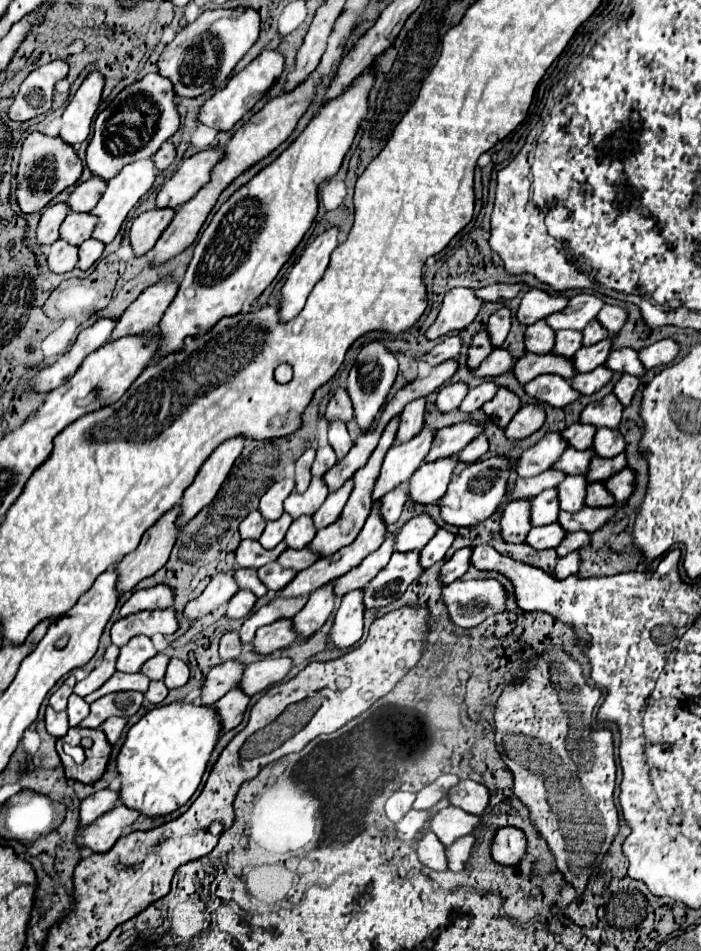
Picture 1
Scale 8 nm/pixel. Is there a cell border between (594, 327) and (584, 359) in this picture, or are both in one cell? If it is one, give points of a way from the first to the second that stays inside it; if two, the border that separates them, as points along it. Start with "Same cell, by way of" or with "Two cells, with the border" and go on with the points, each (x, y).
Two cells, with the border (583, 346), (594, 345), (594, 343), (599, 343), (600, 341), (603, 341), (604, 339), (607, 339), (609, 336), (611, 336)

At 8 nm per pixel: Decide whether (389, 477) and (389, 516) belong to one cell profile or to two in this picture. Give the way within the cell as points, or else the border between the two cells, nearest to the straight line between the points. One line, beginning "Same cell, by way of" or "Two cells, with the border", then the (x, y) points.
Two cells, with the border (381, 499), (384, 498), (384, 495), (387, 495), (390, 491), (395, 490), (396, 487), (399, 487), (402, 483), (409, 482)

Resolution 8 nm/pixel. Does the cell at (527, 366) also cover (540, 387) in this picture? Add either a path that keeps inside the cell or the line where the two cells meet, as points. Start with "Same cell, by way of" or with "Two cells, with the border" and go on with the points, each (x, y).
Two cells, with the border (525, 386), (526, 383), (543, 374), (558, 374), (561, 375), (561, 378), (572, 382)

